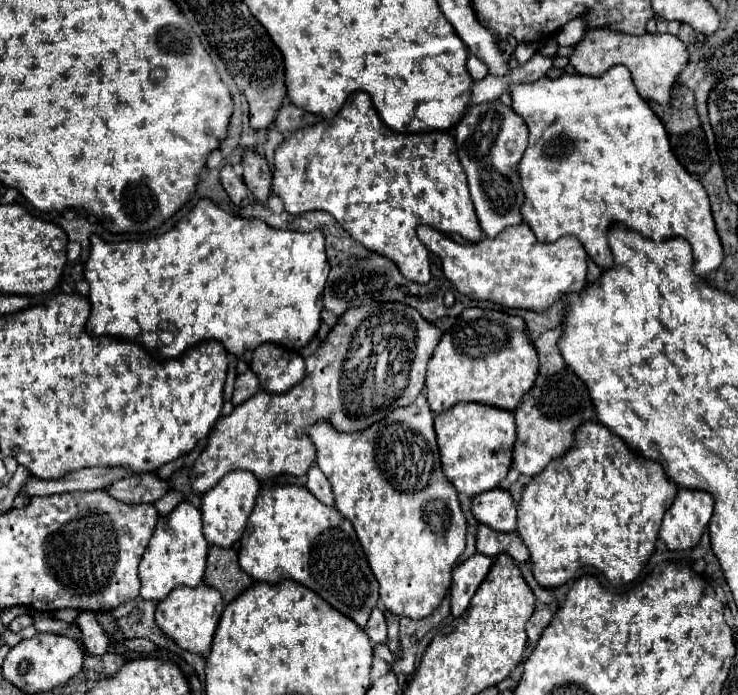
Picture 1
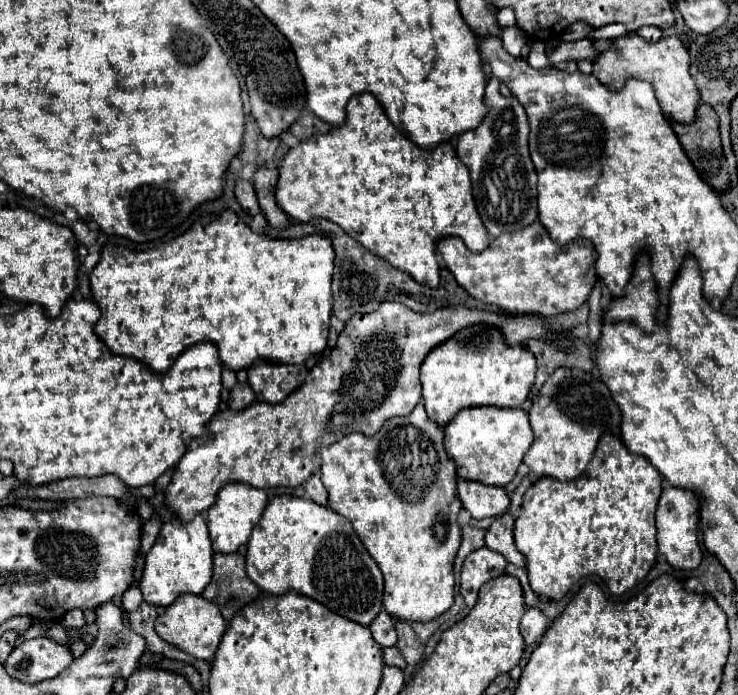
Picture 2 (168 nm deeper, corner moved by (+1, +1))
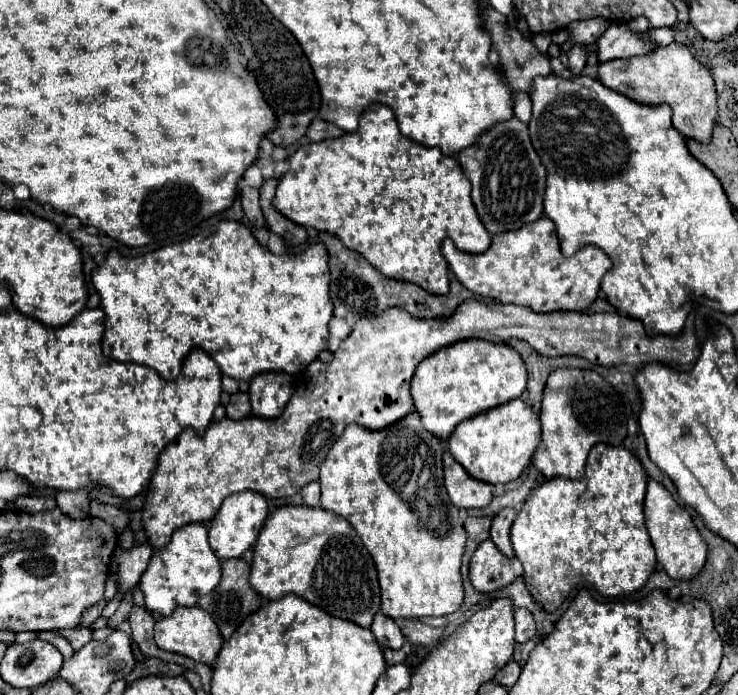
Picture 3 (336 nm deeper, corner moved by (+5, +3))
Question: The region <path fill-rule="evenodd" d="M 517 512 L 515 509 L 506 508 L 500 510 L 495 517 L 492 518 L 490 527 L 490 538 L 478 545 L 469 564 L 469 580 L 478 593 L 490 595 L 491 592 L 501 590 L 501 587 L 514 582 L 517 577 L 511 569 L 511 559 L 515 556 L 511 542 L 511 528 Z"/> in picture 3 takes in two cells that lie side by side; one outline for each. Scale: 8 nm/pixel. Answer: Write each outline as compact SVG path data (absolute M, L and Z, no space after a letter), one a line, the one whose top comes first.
M502 509L502 511L500 510L499 513L492 518L490 527L489 540L494 543L498 551L506 556L508 560L513 559L515 556L511 542L511 528L516 515L517 512L515 509Z
M492 541L480 543L470 558L469 580L472 587L484 596L501 590L517 577L510 564L511 561L498 551Z

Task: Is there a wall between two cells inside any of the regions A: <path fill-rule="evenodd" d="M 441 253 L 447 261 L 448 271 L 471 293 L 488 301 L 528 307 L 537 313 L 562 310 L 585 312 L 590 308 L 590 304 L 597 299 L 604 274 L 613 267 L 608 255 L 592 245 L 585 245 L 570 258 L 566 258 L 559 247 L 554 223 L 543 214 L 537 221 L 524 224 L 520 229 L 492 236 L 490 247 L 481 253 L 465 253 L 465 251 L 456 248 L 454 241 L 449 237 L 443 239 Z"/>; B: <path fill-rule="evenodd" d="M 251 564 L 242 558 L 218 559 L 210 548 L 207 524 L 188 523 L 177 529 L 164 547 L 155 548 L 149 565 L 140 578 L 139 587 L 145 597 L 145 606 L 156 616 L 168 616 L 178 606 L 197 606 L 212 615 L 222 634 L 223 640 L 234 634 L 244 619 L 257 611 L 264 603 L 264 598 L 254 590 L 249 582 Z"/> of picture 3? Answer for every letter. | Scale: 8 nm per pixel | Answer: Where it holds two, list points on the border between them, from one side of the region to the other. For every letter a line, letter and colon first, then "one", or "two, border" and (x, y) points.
A: one
B: two, border (221, 560), (220, 578), (217, 584), (197, 601), (197, 605)

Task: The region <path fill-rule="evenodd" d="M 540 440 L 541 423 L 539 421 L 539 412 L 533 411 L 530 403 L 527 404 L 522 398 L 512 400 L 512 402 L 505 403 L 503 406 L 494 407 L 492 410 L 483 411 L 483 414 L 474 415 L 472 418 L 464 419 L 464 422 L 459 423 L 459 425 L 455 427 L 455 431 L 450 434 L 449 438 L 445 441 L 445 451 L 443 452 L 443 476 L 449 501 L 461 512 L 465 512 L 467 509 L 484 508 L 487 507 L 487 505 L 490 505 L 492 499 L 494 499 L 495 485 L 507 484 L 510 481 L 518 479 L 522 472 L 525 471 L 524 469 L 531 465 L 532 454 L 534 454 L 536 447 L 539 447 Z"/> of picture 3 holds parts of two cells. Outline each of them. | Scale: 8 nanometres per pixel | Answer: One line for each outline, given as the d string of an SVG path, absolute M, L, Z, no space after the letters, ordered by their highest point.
M518 398L464 419L445 441L445 451L450 452L457 463L477 481L491 485L507 484L518 479L524 469L531 465L532 454L539 447L540 440L539 412L533 411L530 403Z
M447 451L443 452L443 476L449 501L461 512L487 507L494 499L495 485L471 477Z

